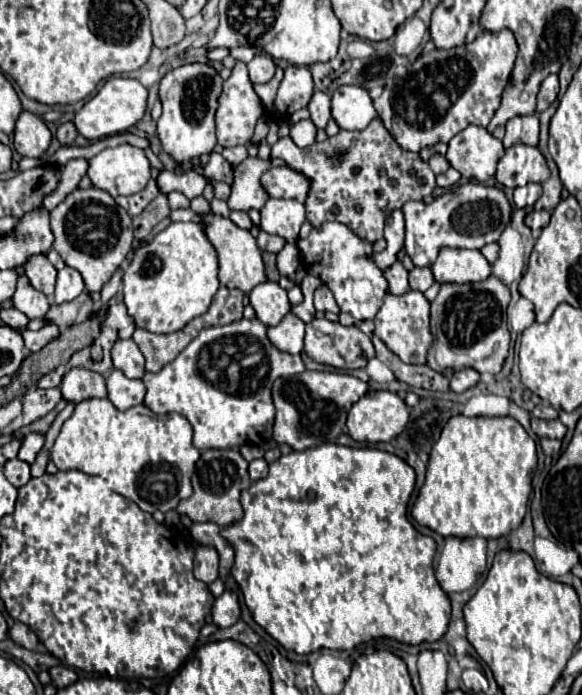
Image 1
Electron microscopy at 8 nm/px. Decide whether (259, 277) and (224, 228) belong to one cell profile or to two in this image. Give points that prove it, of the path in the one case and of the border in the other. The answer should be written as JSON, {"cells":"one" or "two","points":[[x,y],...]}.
{"cells":"one","points":[[248,267]]}

